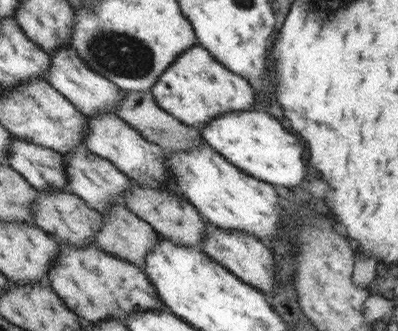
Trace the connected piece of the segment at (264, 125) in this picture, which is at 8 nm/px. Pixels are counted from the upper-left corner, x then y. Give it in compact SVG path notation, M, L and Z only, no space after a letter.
M242 110L226 112L206 124L200 132L205 142L229 162L240 167L242 171L261 179L263 182L293 188L299 186L307 174L305 164L305 146L293 134L289 134L275 116L265 112Z

